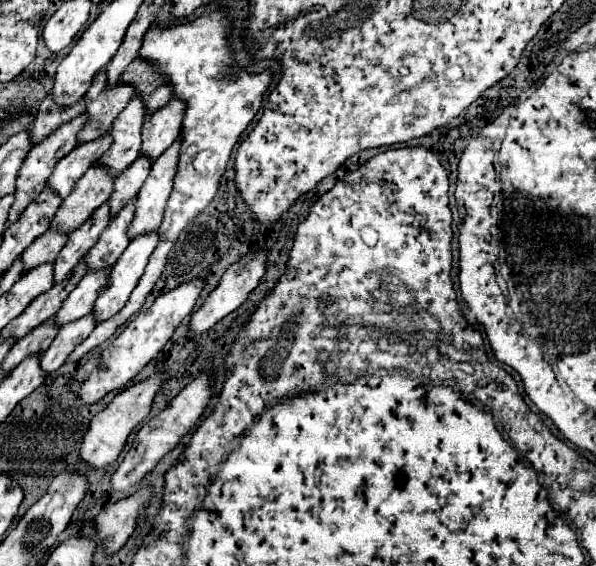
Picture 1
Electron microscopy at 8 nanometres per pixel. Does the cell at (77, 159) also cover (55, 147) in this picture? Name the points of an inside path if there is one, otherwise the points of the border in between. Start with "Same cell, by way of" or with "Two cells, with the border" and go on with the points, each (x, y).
Two cells, with the border (47, 185), (47, 181), (55, 170), (57, 163), (79, 144)

